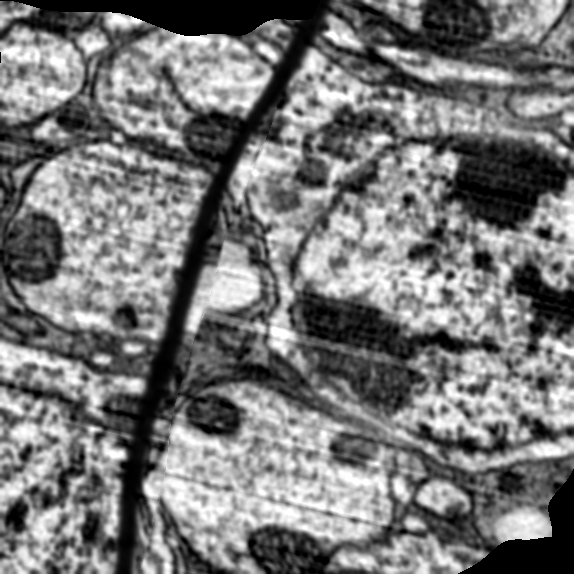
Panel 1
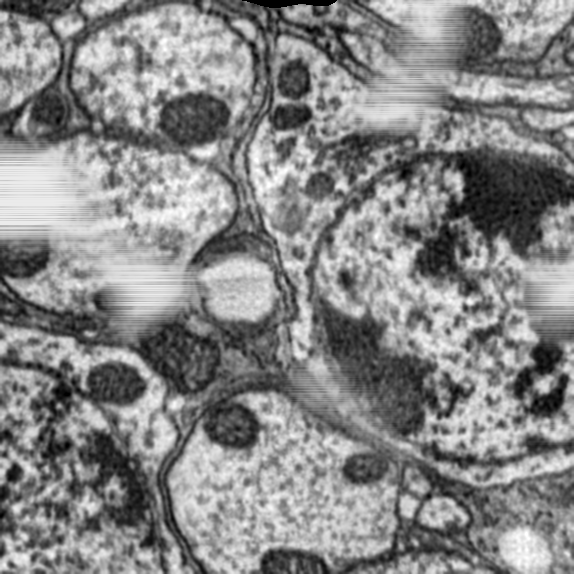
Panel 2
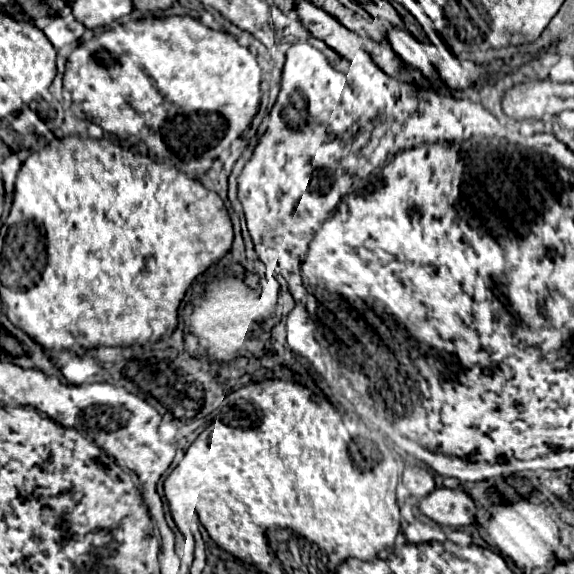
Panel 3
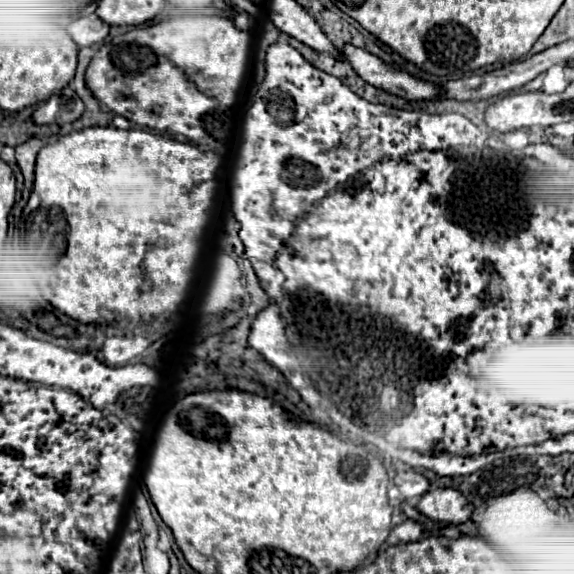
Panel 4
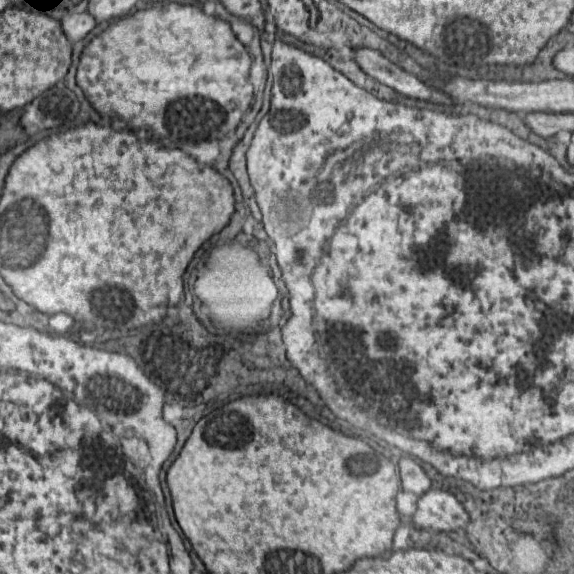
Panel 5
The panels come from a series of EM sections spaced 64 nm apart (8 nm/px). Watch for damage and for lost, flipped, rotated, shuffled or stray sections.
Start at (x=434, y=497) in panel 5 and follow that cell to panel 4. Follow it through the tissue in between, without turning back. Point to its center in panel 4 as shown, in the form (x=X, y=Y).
(x=445, y=506)

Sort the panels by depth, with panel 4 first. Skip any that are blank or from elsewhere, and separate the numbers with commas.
4, 3, 1, 2, 5

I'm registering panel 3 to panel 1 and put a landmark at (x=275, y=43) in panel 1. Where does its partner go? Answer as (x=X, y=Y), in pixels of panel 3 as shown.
(x=254, y=34)

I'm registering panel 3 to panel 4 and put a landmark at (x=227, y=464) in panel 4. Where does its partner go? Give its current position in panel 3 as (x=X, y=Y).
(x=255, y=448)

